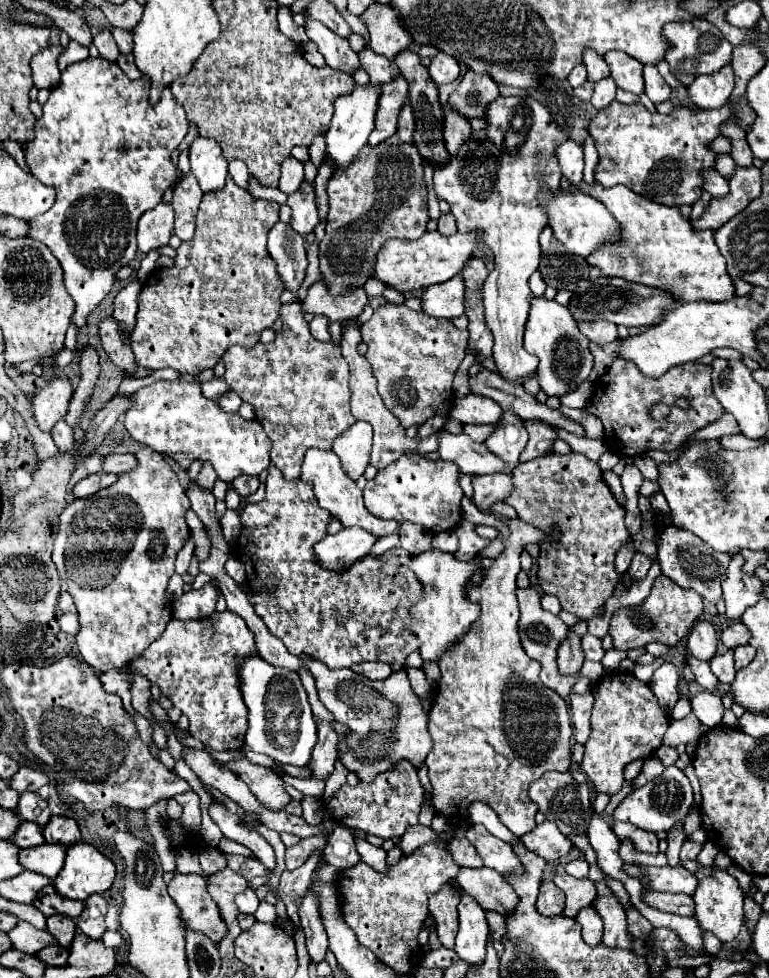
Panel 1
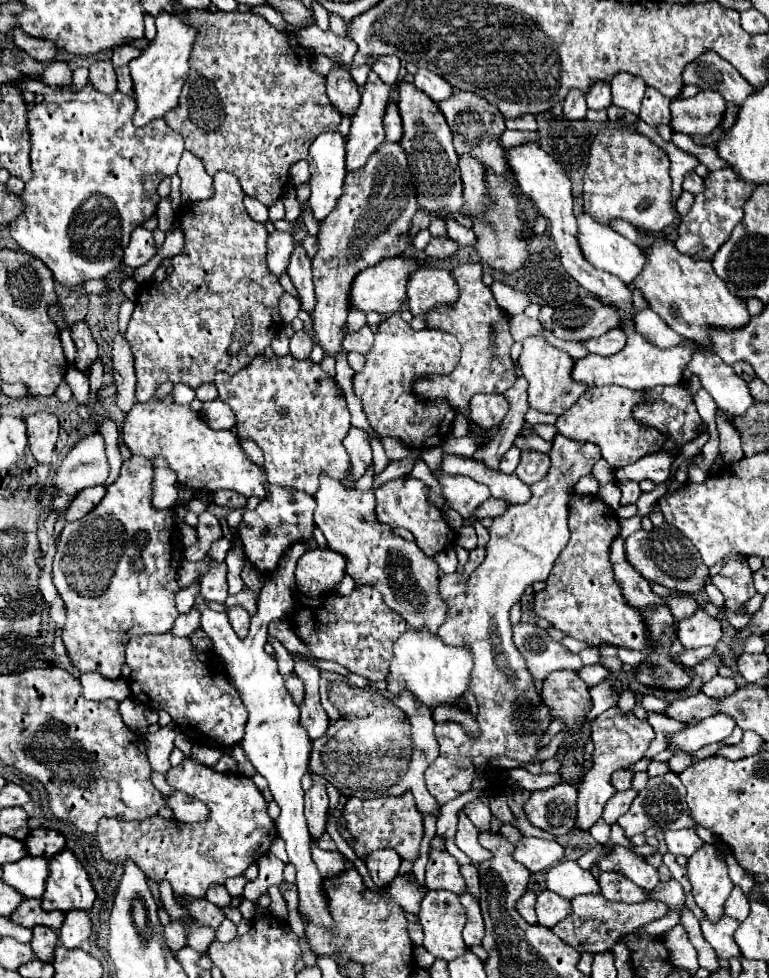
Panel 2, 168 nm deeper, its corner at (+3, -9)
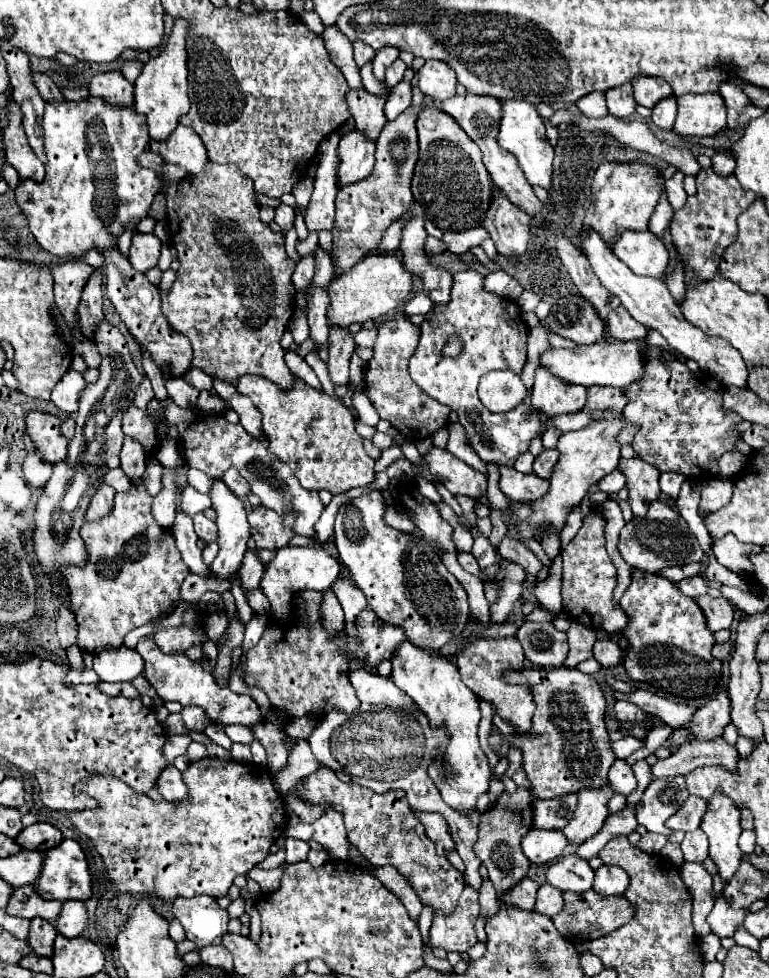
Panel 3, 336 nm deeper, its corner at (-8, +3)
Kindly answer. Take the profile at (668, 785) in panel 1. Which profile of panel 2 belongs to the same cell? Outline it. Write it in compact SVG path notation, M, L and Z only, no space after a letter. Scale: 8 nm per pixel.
M672 772L650 778L646 788L634 798L630 810L618 818L618 824L622 826L626 836L634 836L634 834L642 834L648 828L658 828L662 832L668 830L682 830L682 828L694 827L698 836L709 844L714 844L718 841L716 835L702 826L698 826L688 816L688 804L686 804L686 796L684 796L684 784L680 782L680 778Z

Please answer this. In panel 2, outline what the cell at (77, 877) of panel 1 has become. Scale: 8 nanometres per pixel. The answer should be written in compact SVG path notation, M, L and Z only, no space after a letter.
M62 850L50 858L48 868L50 872L42 896L42 908L46 912L50 910L88 912L96 900L96 892L90 884L84 866L76 860L76 856L70 850Z

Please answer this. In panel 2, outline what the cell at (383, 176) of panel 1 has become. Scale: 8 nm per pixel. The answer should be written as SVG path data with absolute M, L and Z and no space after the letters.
M382 142L364 168L346 174L344 192L336 208L320 222L318 252L312 260L316 286L314 332L324 356L338 358L342 354L342 328L346 326L348 292L354 276L368 266L376 266L384 258L398 256L410 246L408 228L416 210L416 192L404 148L398 142Z

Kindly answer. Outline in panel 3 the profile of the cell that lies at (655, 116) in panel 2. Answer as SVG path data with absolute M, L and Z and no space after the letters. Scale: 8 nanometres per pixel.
M667 96L653 106L651 120L659 128L671 130L675 124L675 116L677 116L677 100L675 100L675 96Z

